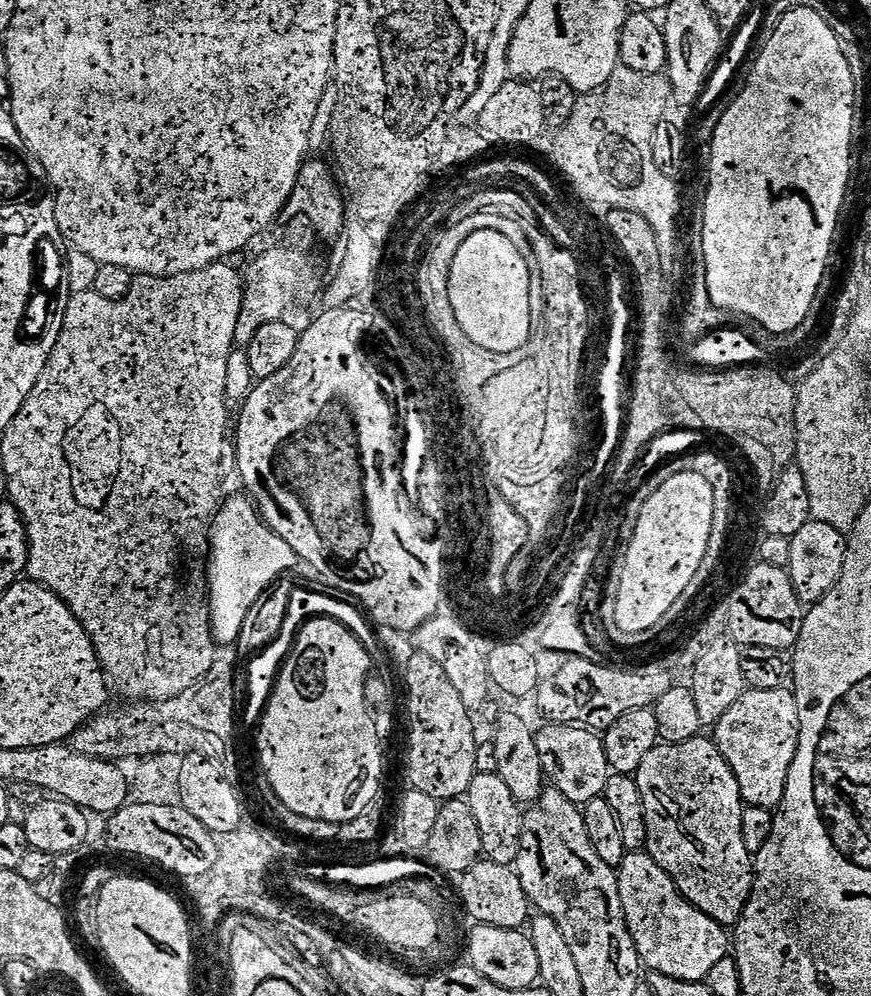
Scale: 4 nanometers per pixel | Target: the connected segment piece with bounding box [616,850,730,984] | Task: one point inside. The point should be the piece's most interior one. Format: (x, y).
(673, 938)

